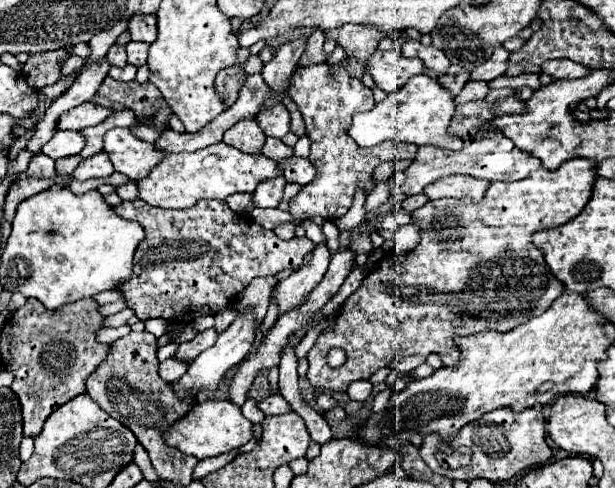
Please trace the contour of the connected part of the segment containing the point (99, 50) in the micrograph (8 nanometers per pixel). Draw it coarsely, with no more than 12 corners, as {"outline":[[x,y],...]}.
{"outline":[[131,17],[97,33],[89,41],[89,61],[103,59],[117,41]]}

